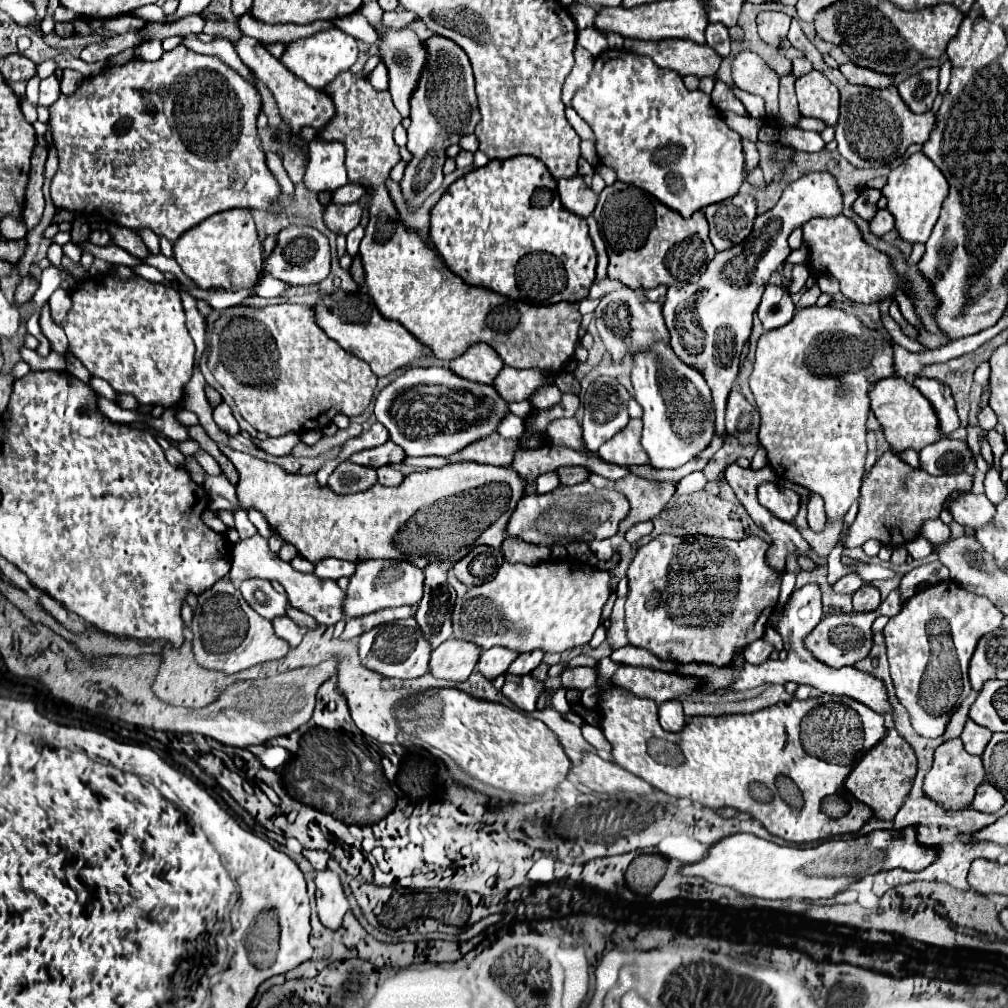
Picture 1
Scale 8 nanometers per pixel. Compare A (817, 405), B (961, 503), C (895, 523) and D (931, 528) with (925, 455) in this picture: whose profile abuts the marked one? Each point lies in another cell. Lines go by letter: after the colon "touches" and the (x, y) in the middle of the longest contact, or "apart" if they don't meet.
A: apart
B: apart
C: touches (940, 475)
D: apart

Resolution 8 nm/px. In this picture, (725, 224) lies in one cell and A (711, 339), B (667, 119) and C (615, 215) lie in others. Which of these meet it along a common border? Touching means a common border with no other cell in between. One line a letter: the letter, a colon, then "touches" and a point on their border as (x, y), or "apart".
A: touches (741, 241)
B: touches (720, 201)
C: touches (709, 230)

